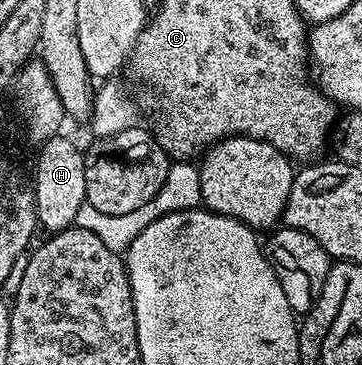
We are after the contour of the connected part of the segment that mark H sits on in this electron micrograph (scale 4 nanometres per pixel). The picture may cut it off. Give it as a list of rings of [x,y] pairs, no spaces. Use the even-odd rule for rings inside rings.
[[[56,136],[42,143],[38,147],[39,159],[35,162],[35,178],[33,174],[33,185],[35,188],[35,203],[37,204],[37,216],[39,217],[39,226],[47,229],[47,232],[58,232],[67,230],[75,225],[77,208],[81,208],[87,201],[85,192],[85,154],[81,149],[78,150],[69,139],[64,136]]]

